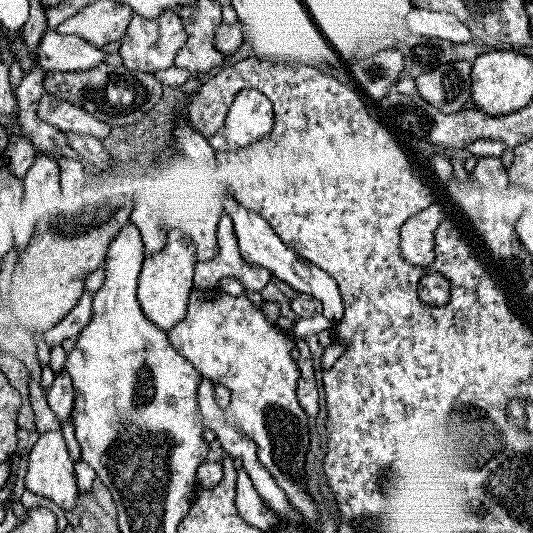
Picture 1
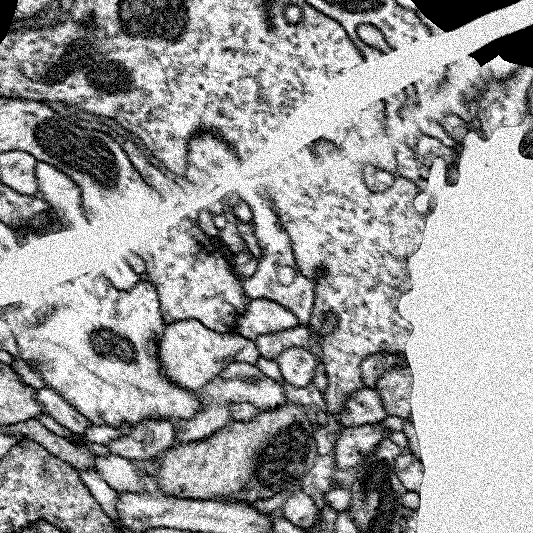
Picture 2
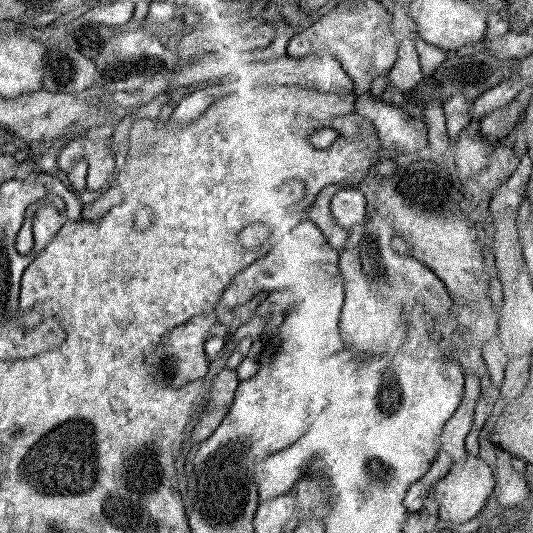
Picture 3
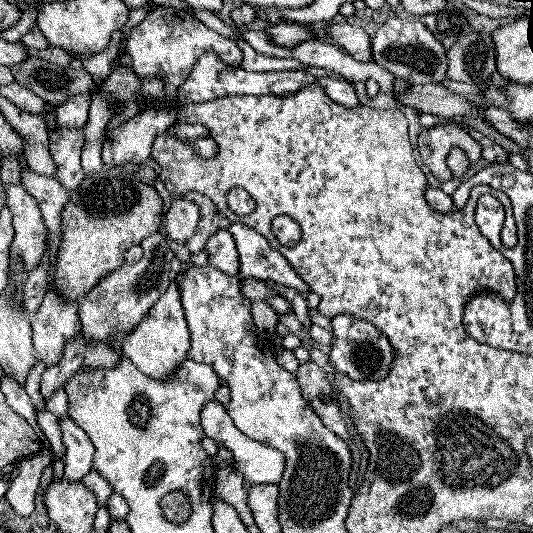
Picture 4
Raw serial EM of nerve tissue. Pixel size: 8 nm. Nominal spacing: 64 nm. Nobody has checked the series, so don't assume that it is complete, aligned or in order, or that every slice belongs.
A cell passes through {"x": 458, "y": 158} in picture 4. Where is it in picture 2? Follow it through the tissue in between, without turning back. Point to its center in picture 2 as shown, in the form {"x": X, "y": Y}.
{"x": 436, "y": 131}

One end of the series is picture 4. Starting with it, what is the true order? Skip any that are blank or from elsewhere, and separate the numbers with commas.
4, 3, 2, 1

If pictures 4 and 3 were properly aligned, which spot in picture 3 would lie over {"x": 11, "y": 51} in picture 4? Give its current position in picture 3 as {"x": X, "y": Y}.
{"x": 518, "y": 42}

